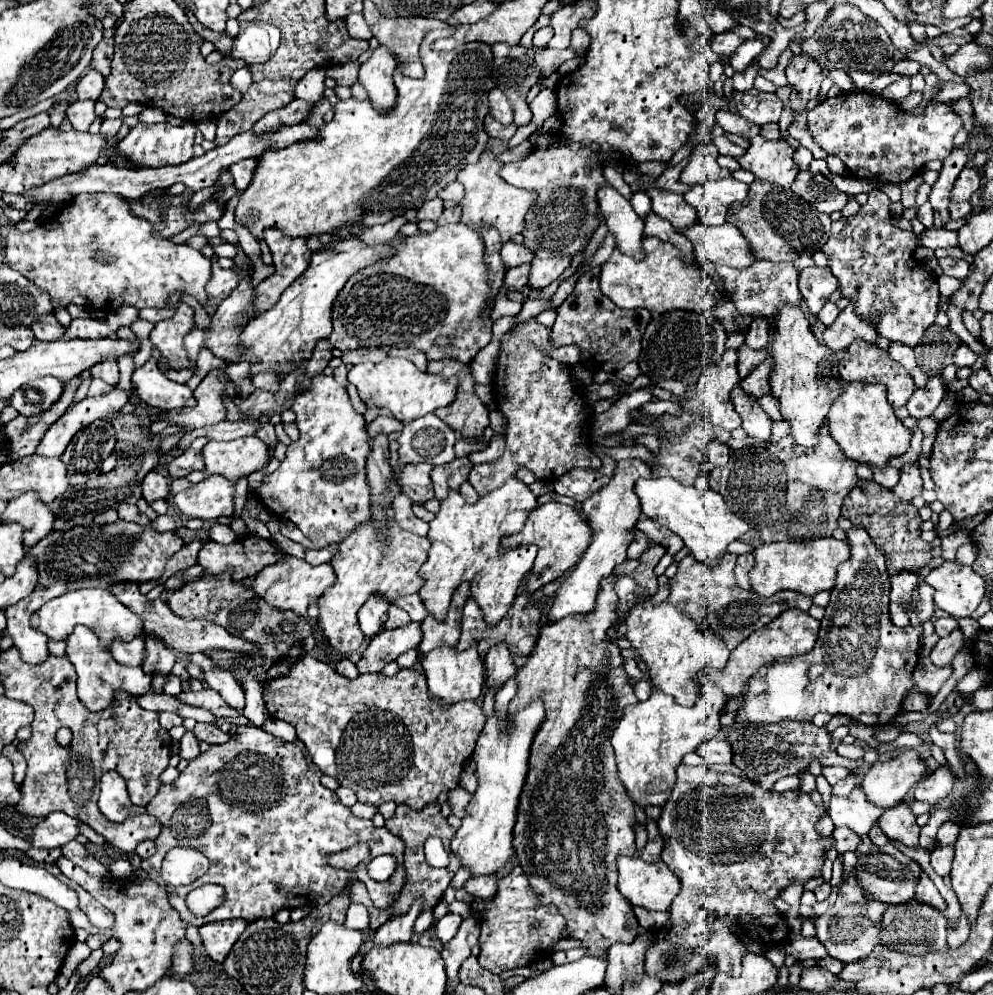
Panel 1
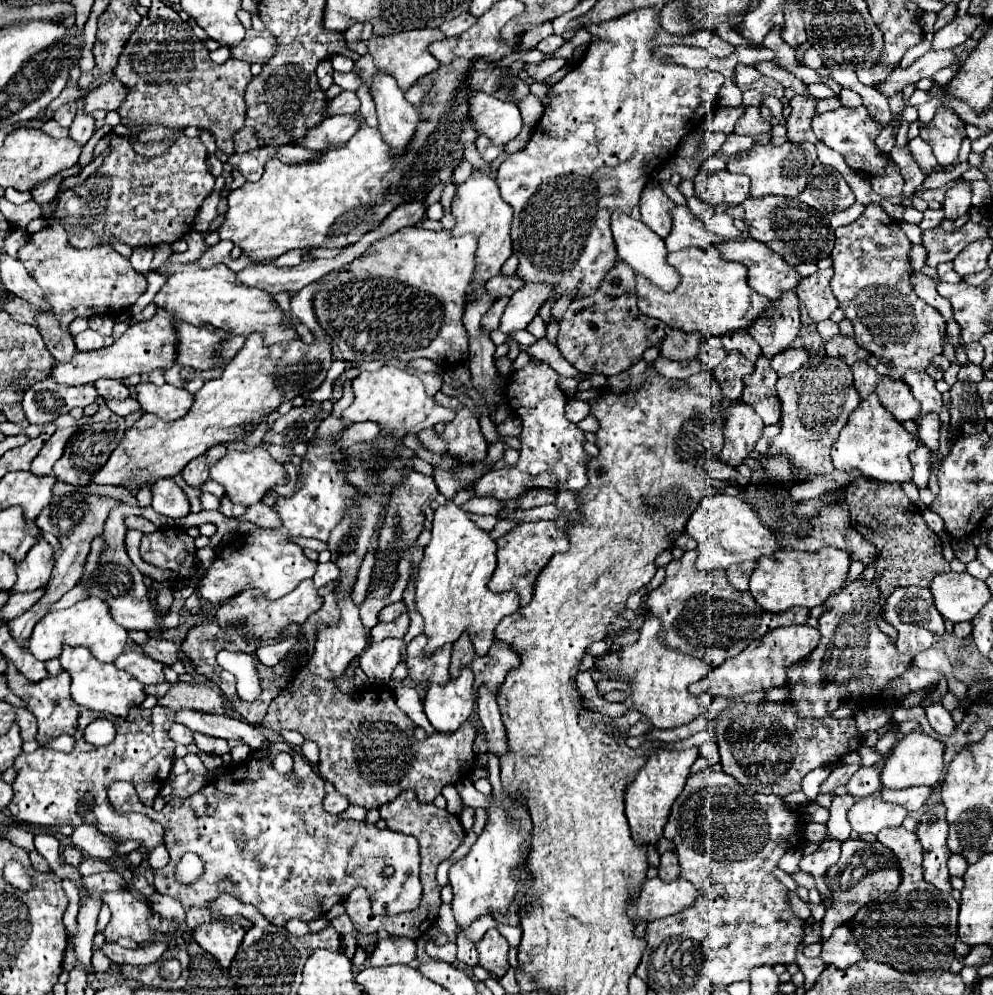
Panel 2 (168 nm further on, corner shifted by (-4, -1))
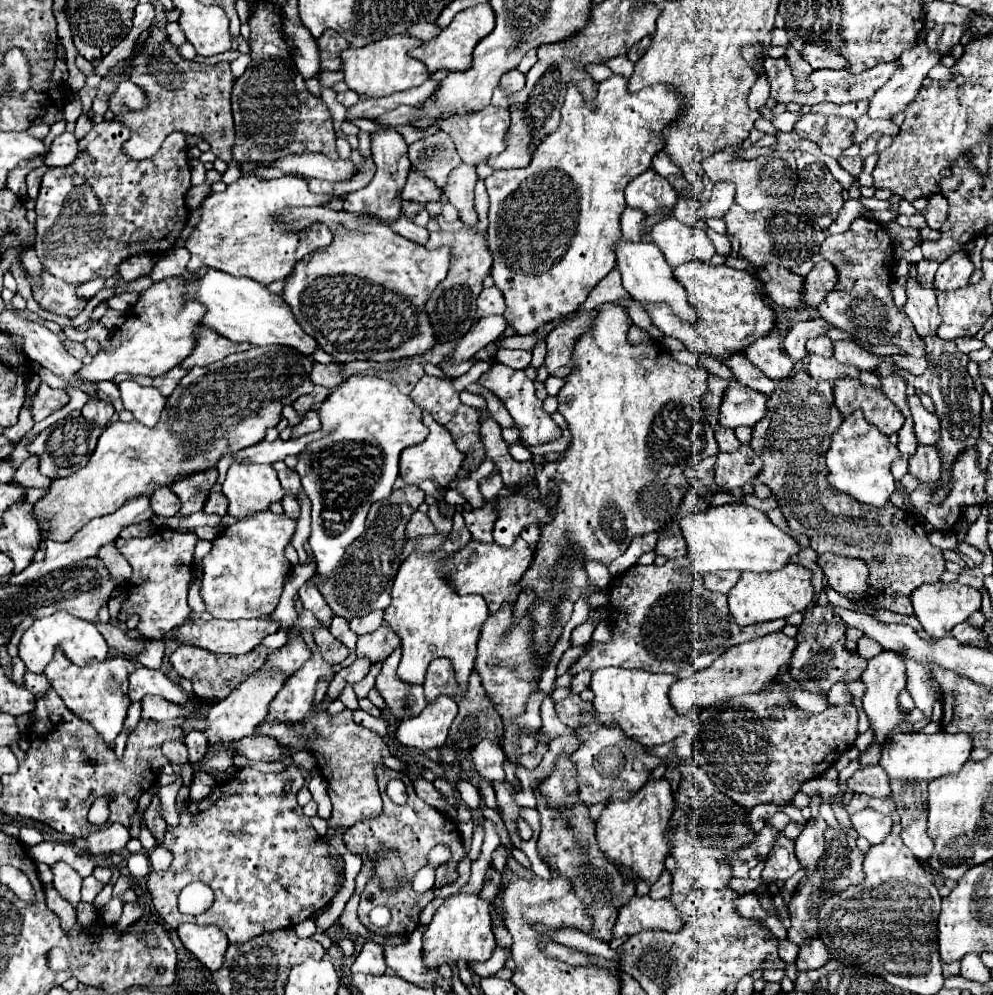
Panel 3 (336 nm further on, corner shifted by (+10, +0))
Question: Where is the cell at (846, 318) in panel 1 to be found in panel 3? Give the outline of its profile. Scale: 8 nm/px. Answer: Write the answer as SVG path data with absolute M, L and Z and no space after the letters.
M810 355L808 357L808 371L810 371L812 379L816 379L816 381L822 381L822 379L836 381L842 375L848 375L848 377L854 377L854 379L860 377L858 367L842 365L834 357L820 357L820 355Z

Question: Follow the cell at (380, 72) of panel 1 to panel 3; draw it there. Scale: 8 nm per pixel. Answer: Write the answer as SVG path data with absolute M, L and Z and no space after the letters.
M376 123L378 129L372 133L372 161L376 163L376 173L372 177L372 181L360 189L354 191L350 195L346 195L344 199L344 211L352 211L352 213L370 213L374 217L380 219L398 219L400 217L400 189L404 187L404 181L410 173L410 159L408 159L408 145L402 139L402 135L390 127L390 125L382 125Z

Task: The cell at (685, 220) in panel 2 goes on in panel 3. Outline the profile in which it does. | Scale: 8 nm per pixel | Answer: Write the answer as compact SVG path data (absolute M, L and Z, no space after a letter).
M668 217L662 223L656 223L650 231L650 237L660 247L670 267L692 259L708 261L716 251L704 229L694 231L694 227L680 223L676 217Z

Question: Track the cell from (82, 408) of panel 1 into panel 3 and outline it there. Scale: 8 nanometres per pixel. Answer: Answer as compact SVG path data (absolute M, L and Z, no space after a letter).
M30 455L16 471L16 483L22 483L24 487L48 487L52 483L50 477L44 477L40 471L38 471L38 455Z

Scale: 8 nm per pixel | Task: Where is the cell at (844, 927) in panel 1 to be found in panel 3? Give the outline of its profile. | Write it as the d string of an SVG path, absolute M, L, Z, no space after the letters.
M808 939L798 953L796 959L796 967L798 971L808 971L808 969L820 969L822 965L826 965L832 959L828 947L824 945L822 939Z

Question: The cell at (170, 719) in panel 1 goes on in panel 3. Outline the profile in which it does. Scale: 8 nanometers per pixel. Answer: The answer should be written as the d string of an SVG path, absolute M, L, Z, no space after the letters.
M172 739L172 741L166 741L162 745L162 753L172 761L172 763L186 763L188 761L188 751L186 751L186 745L180 741L180 739Z

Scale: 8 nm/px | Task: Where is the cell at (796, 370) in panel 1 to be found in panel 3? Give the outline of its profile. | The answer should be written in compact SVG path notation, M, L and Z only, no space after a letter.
M806 369L794 371L776 383L768 399L768 413L754 427L750 441L752 449L764 461L758 479L770 487L788 527L804 533L814 551L860 557L868 563L868 585L876 589L876 597L870 603L876 609L912 615L910 593L924 583L940 581L944 573L940 549L930 545L916 515L894 507L892 501L886 501L884 507L860 505L854 497L828 485L824 453L830 445L830 435L844 419L834 405L834 383L816 383Z

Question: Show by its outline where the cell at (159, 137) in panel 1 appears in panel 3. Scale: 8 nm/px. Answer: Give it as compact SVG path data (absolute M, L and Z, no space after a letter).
M102 121L102 123L96 123L92 127L92 131L80 139L78 143L78 157L72 165L68 167L52 167L48 169L48 173L44 173L42 177L42 187L40 187L40 195L36 199L36 245L34 245L34 251L38 255L38 259L42 261L44 269L64 281L72 281L72 283L86 283L98 275L104 275L104 277L110 277L116 273L116 265L122 263L124 259L132 257L132 255L140 255L140 253L164 253L168 249L174 247L174 241L176 237L180 235L180 231L184 229L186 225L186 219L188 219L188 209L186 209L186 193L188 189L192 187L190 185L190 165L188 165L188 143L186 143L186 135L184 133L170 133L164 141L164 145L160 147L160 151L156 153L156 157L150 157L150 159L144 159L144 161L134 161L130 157L126 157L122 153L122 143L128 139L128 129L122 129L116 125L116 121Z

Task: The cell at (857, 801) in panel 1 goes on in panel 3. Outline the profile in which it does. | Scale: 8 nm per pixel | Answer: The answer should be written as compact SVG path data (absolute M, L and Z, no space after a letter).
M862 809L850 815L852 827L860 837L866 837L870 843L880 843L892 829L892 819L888 815L882 815L874 809Z

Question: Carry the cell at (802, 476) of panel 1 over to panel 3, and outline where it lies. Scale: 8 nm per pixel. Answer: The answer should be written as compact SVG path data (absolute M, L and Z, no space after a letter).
M822 553L818 557L818 567L824 571L830 587L846 597L856 595L856 603L868 605L862 597L870 587L866 585L868 567L862 559L856 557L842 557L836 553Z

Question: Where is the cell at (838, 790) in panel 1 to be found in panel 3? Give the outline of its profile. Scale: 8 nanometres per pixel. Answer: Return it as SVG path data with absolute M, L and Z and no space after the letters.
M816 817L814 821L806 823L804 831L796 839L796 847L794 847L796 857L806 867L808 873L814 869L814 865L824 853L824 831L826 829L828 829L828 823L822 817Z

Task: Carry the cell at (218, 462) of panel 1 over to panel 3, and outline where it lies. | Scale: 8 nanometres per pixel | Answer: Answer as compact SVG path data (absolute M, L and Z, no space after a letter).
M234 461L222 483L222 493L228 499L228 515L244 519L268 509L272 501L284 497L284 489L276 471L270 465Z

